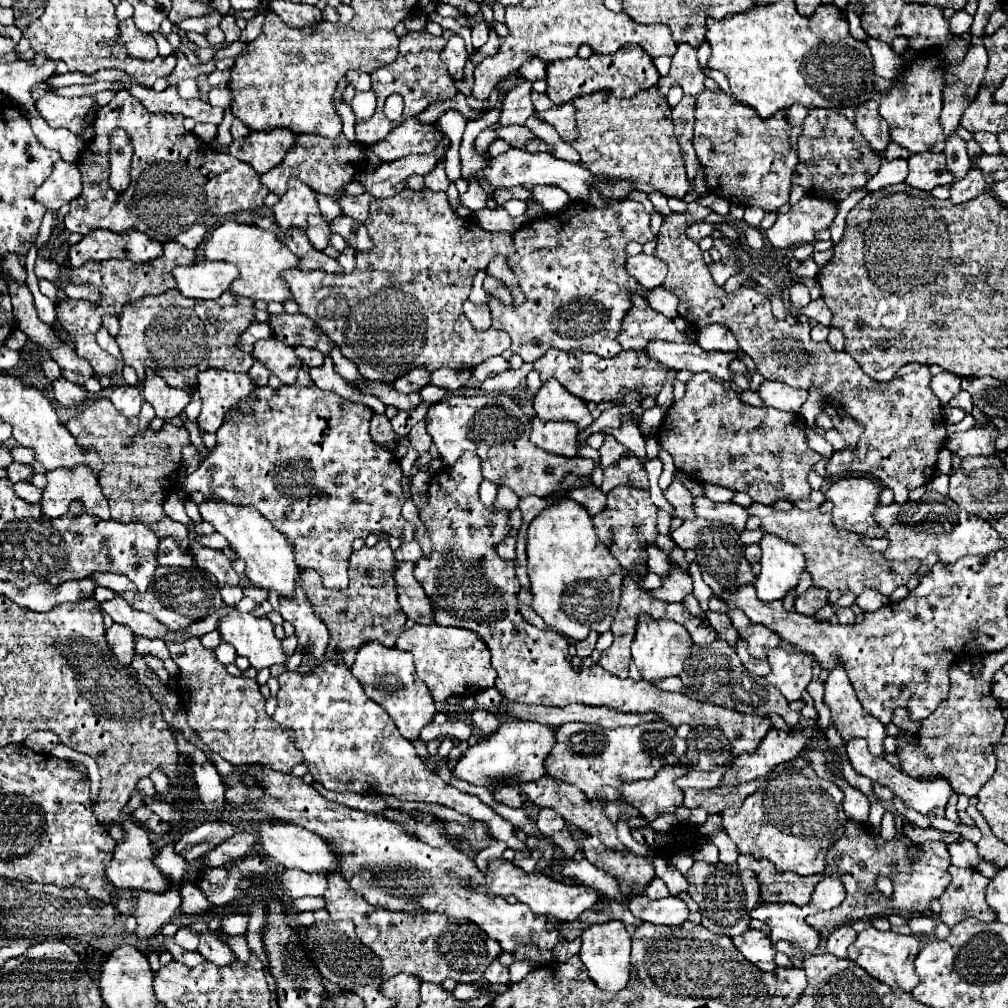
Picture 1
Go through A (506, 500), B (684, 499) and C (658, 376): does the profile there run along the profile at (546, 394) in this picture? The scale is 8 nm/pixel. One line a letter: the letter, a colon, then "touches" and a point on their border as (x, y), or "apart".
A: apart
B: apart
C: touches (566, 389)

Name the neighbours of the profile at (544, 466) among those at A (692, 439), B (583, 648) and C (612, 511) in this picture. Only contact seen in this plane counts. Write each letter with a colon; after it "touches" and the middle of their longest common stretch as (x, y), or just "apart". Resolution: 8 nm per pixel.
A: apart
B: apart
C: apart

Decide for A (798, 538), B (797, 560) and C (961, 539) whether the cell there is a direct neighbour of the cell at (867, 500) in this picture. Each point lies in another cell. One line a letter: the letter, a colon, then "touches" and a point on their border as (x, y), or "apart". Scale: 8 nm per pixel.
A: touches (842, 528)
B: apart
C: touches (877, 521)

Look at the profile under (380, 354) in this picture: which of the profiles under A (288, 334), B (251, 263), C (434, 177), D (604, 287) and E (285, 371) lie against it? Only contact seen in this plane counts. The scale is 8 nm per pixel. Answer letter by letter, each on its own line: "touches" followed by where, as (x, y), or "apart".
A: touches (319, 326)
B: touches (287, 281)
C: touches (433, 191)
D: touches (506, 333)
E: apart

